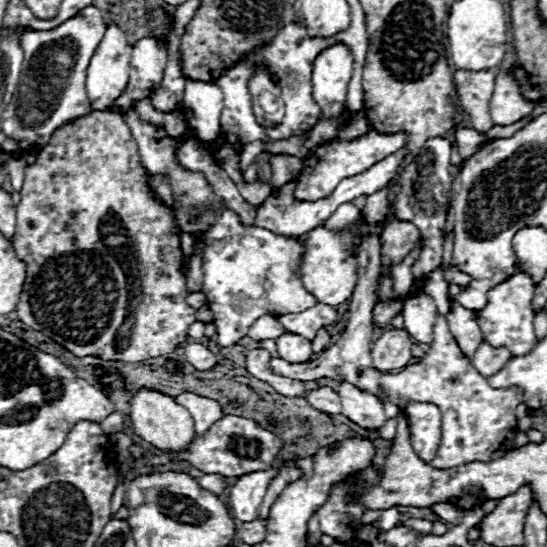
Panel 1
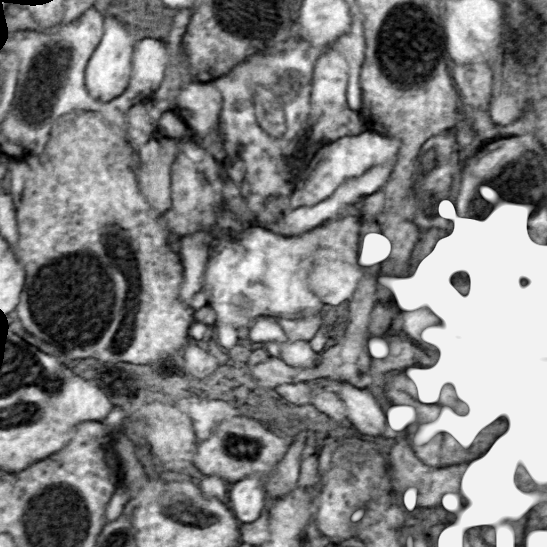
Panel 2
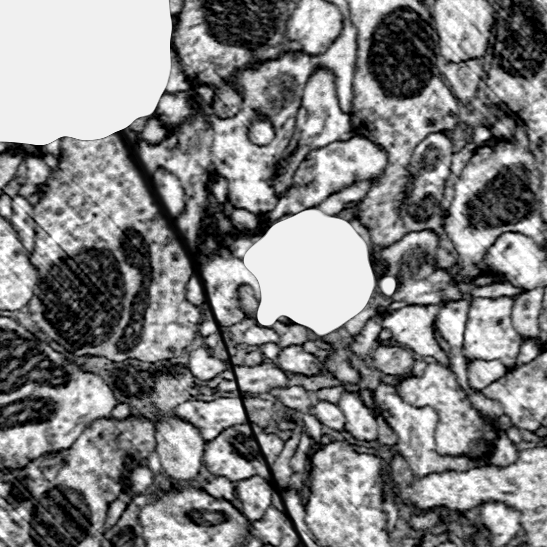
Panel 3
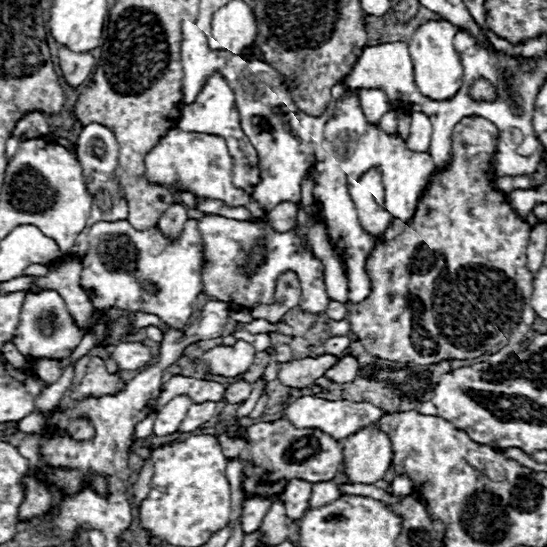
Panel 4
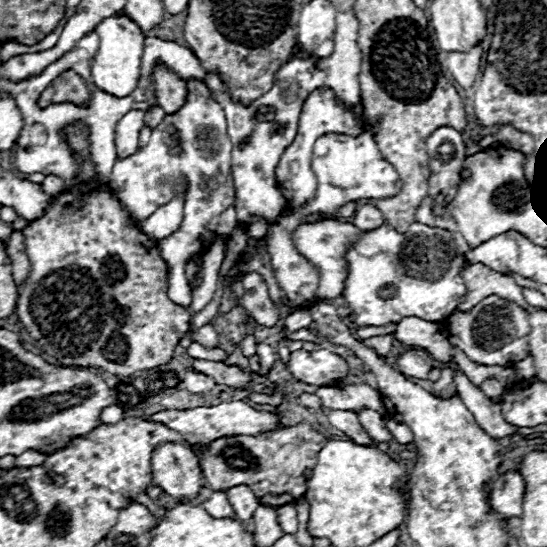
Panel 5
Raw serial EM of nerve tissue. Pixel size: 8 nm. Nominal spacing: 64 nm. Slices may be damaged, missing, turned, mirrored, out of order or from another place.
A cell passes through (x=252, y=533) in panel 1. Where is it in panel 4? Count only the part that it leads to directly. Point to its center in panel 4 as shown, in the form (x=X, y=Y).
(x=274, y=526)

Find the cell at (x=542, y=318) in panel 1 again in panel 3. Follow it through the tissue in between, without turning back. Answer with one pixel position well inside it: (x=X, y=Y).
(x=529, y=350)

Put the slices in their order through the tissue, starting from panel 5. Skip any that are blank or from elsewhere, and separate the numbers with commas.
5, 4, 3, 2, 1

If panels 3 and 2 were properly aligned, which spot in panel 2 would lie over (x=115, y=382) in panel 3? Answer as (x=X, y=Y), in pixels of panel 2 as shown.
(x=108, y=385)

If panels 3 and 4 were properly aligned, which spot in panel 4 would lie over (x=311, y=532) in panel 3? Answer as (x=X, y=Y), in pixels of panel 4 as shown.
(x=222, y=524)

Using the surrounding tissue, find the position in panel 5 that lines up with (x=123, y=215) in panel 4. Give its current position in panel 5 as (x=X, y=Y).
(x=418, y=219)

